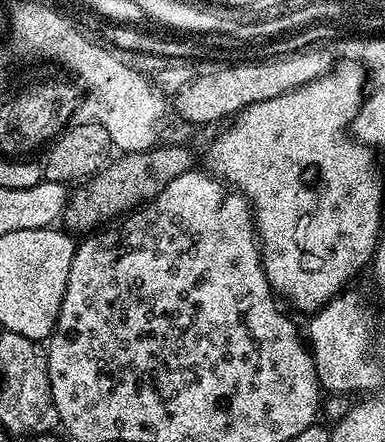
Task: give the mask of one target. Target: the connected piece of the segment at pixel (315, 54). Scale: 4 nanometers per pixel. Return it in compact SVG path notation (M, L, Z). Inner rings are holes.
M309 47L299 53L285 55L267 61L253 61L246 65L229 65L213 68L213 73L204 73L187 82L184 90L174 97L174 109L184 121L192 125L208 125L211 121L231 118L240 110L266 99L274 99L283 93L294 91L322 75L333 67L334 58L324 47Z

